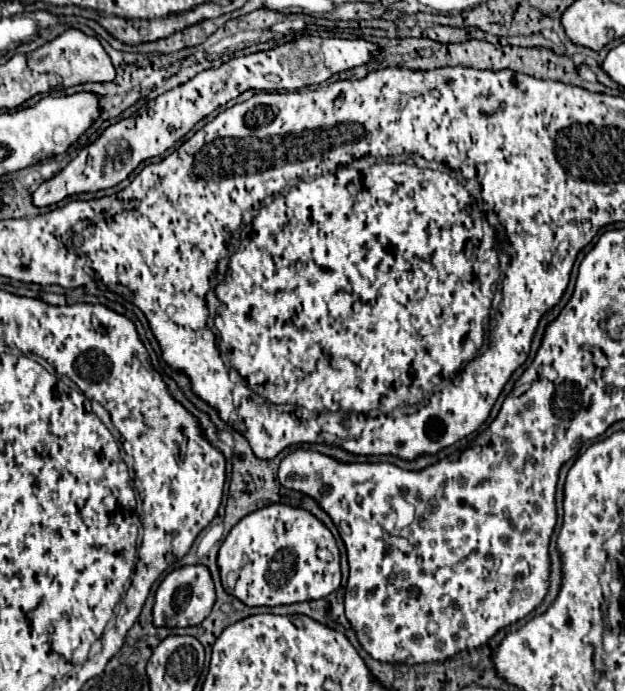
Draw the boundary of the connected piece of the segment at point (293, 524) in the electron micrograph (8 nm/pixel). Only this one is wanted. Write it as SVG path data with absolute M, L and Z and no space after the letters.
M284 503L262 507L246 515L242 521L238 521L220 545L218 567L220 567L222 587L226 589L226 593L232 593L238 601L250 607L260 607L260 605L274 607L274 605L316 601L336 591L342 579L340 551L334 541L334 535L312 513L298 507L284 505Z

